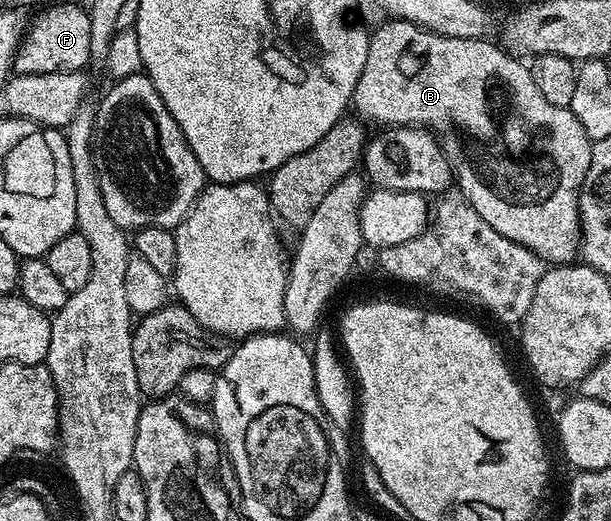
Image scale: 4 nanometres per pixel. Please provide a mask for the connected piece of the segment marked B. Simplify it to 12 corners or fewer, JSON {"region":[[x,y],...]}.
{"region":[[389,19],[362,122],[428,129],[460,196],[578,256],[593,150],[524,60]]}

